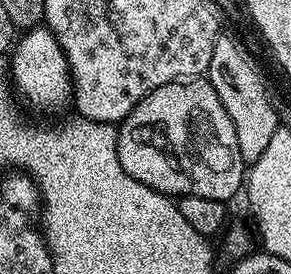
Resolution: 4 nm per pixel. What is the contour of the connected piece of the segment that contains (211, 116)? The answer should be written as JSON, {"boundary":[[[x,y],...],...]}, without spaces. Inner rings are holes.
{"boundary":[[[207,79],[171,81],[150,91],[133,107],[130,115],[119,122],[116,146],[118,163],[122,163],[122,171],[126,171],[126,175],[173,199],[202,195],[202,199],[228,203],[239,189],[241,192],[246,181],[246,162],[239,153],[234,123],[218,97],[218,92]]]}

